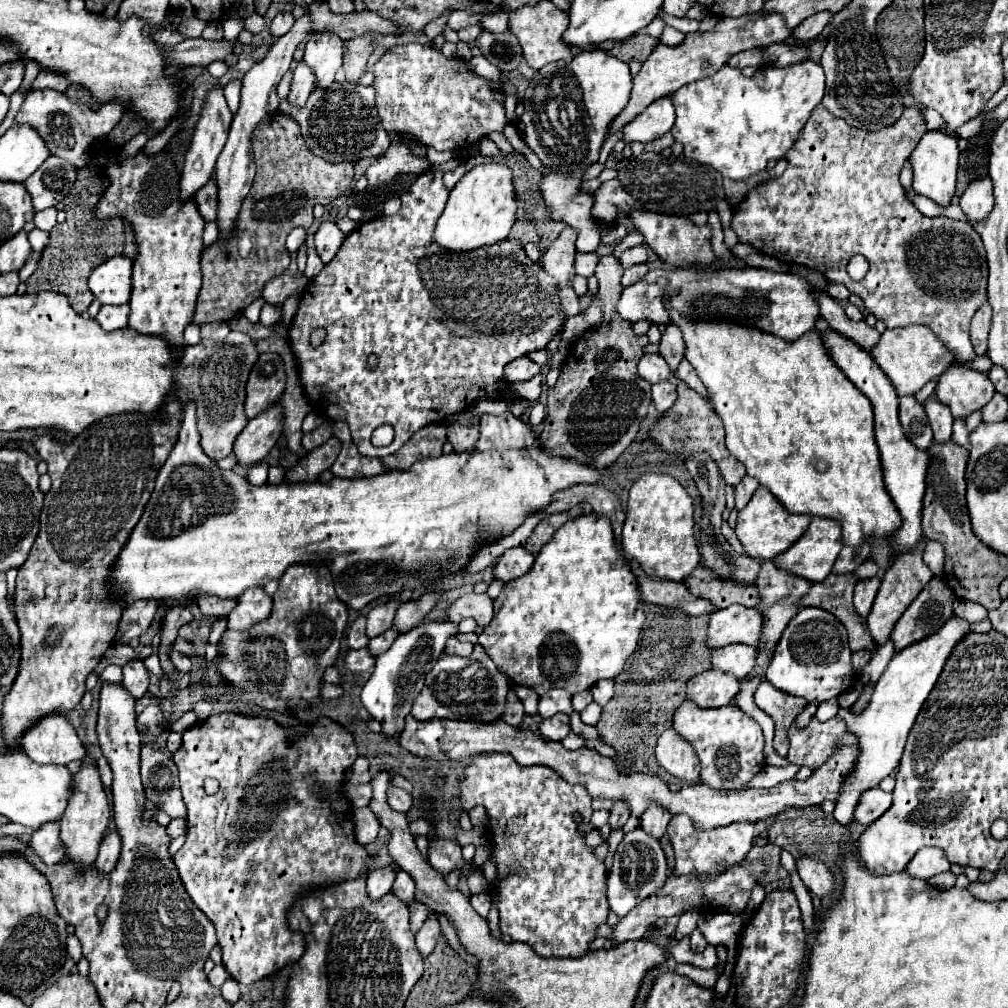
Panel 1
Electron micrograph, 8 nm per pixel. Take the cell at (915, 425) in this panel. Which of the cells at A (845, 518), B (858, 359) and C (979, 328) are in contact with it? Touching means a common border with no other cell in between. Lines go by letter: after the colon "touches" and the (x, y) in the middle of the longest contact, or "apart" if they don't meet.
A: apart
B: touches (903, 430)
C: apart

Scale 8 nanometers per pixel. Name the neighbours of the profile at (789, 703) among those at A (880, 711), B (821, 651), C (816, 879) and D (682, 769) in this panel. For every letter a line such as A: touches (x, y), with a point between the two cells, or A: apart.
A: apart
B: touches (785, 692)
C: apart
D: apart

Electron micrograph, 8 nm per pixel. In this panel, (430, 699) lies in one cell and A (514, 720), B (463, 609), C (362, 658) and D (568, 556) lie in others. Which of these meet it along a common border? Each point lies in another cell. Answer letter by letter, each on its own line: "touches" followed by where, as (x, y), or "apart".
A: touches (504, 701)
B: apart
C: apart
D: touches (494, 662)

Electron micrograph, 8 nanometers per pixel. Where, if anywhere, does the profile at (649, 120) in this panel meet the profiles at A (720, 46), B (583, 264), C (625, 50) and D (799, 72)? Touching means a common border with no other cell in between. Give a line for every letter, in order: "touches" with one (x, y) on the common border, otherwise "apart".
A: touches (643, 110)
B: apart
C: apart
D: touches (674, 112)

